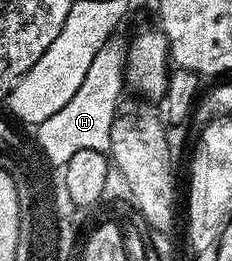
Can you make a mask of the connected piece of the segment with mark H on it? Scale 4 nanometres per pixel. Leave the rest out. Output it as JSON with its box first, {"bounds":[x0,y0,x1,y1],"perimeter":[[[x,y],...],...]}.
{"bounds":[35,37,127,164],"perimeter":[[[109,37],[106,45],[98,49],[86,78],[82,80],[82,85],[78,85],[78,93],[74,93],[74,97],[66,101],[65,107],[54,113],[54,117],[46,117],[46,121],[38,124],[35,128],[36,143],[49,164],[66,164],[70,157],[74,157],[74,153],[82,153],[82,149],[108,152],[110,125],[114,123],[116,109],[122,99],[120,90],[125,90],[126,87],[127,62],[125,40],[120,40],[120,37]]]}

